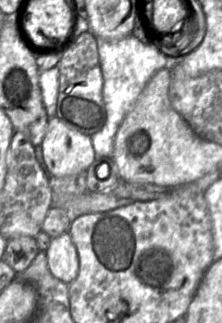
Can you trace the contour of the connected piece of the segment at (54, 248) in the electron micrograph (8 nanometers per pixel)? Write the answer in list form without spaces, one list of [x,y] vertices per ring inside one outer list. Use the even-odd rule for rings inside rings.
[[[68,231],[51,240],[46,255],[49,270],[55,278],[68,285],[77,278],[79,257]]]

